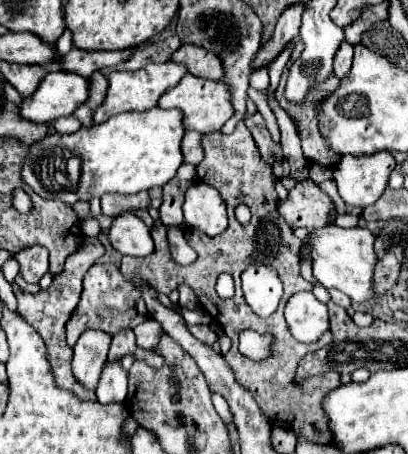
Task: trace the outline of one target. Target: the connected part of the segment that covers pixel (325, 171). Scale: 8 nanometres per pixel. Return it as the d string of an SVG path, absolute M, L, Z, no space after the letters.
M312 163L312 165L310 165L310 179L312 179L316 185L320 185L322 181L332 179L332 171L330 171L328 167L322 167L322 165Z

